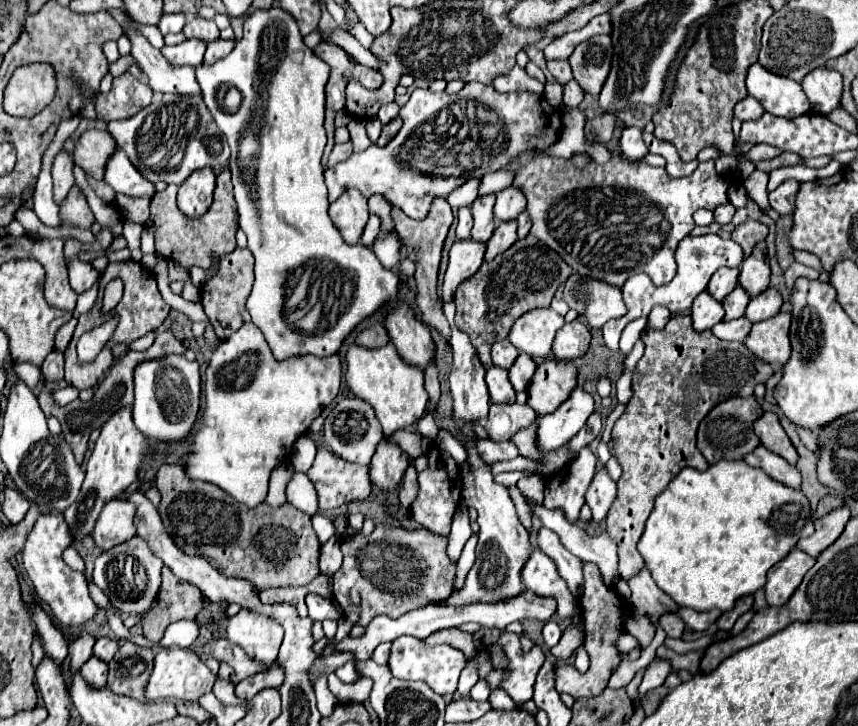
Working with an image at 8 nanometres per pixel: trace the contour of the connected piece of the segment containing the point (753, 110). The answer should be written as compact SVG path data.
M746 97L744 101L740 101L734 107L734 117L740 121L748 121L748 119L760 119L764 115L764 107L754 99L754 97Z

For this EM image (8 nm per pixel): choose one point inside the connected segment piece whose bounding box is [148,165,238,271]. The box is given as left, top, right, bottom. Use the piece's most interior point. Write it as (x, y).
(200, 242)

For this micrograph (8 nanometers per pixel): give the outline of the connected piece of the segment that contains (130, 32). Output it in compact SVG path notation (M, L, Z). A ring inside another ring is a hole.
M136 27L124 29L124 35L132 43L130 55L134 57L134 63L148 77L148 85L154 93L200 95L200 87L194 77L194 67L170 65L168 59L158 49L154 49Z

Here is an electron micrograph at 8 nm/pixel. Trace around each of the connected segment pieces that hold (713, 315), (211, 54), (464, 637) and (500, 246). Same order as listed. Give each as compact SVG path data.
M706 291L696 297L692 305L692 321L696 331L706 331L712 329L716 323L724 319L724 309L722 303L718 303L714 297L710 297Z
M216 39L216 41L208 43L206 55L204 55L204 63L214 63L218 59L224 59L228 53L232 53L232 49L234 49L234 41Z
M459 628L436 631L436 633L432 633L432 637L424 639L424 643L426 645L440 645L440 643L452 645L452 647L460 649L468 657L468 661L472 661L472 657L476 655L476 647L472 635L461 631Z
M516 221L500 223L494 229L490 241L486 243L488 245L488 249L486 249L486 261L492 261L496 255L504 253L516 239L518 239L518 235L516 235Z

